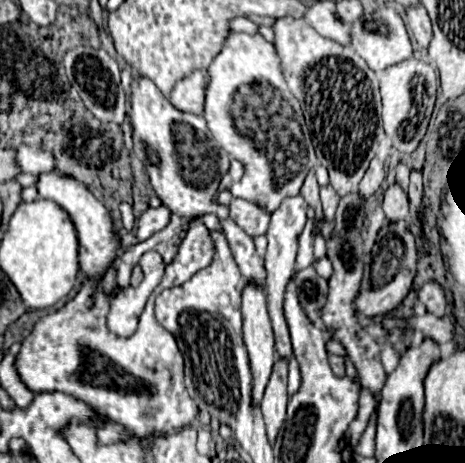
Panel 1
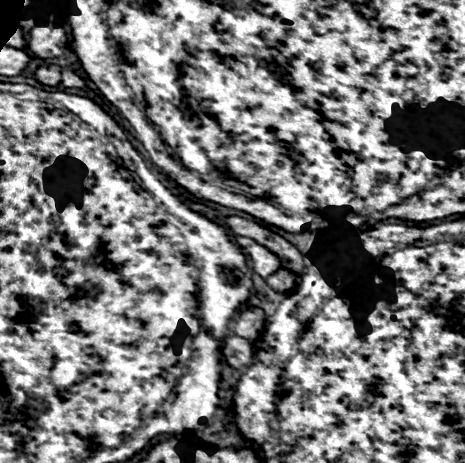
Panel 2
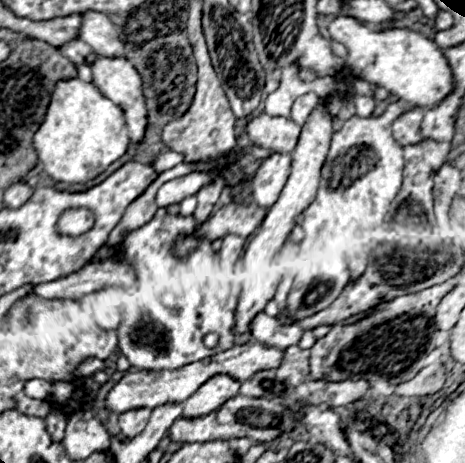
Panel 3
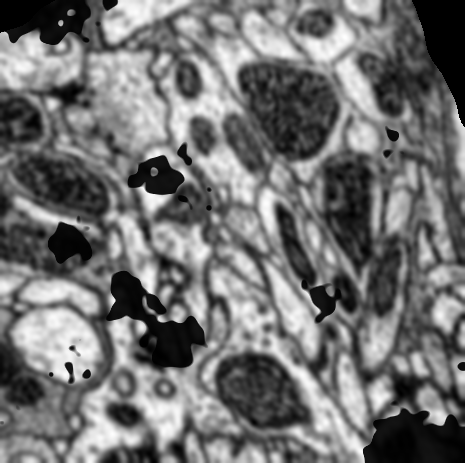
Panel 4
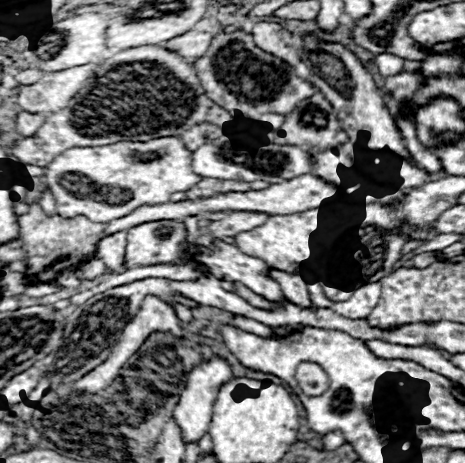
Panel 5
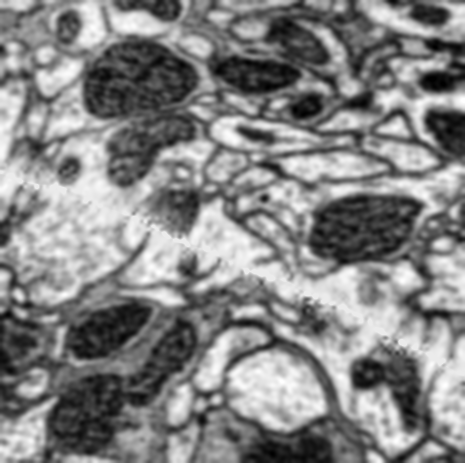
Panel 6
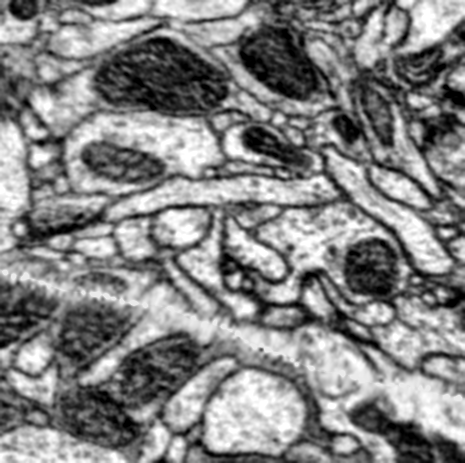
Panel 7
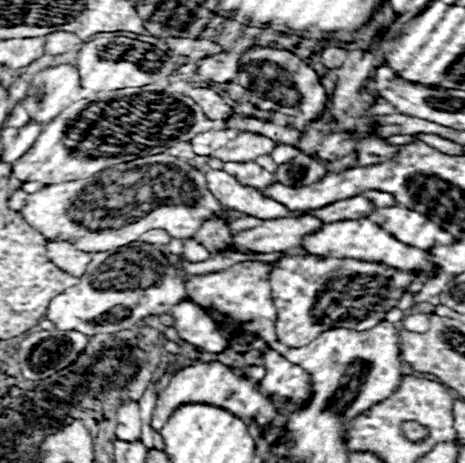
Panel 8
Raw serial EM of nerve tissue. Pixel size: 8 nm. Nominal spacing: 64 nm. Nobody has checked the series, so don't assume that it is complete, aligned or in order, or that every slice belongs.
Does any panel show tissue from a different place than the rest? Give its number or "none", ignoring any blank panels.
2

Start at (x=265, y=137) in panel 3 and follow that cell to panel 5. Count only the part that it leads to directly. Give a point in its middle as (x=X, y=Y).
(x=112, y=249)

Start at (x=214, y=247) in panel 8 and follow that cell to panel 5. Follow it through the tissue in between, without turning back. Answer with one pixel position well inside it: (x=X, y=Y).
(x=208, y=188)

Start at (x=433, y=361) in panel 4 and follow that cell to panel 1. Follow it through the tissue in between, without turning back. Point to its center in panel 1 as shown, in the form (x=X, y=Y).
(x=365, y=405)

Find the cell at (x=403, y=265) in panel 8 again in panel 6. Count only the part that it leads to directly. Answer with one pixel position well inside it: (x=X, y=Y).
(x=332, y=165)

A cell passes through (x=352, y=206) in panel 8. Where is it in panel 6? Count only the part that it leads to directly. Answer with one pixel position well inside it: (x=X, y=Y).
(x=233, y=132)

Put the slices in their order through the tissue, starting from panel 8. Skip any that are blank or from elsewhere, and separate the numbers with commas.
8, 1, 6, 4, 5, 7, 3

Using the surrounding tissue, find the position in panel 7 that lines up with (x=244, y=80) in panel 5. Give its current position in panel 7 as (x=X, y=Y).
(x=280, y=80)

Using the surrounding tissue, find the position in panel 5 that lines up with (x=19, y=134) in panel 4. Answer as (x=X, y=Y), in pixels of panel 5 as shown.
(x=26, y=346)

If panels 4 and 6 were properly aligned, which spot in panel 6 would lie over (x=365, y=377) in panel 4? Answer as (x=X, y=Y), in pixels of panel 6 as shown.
(x=382, y=128)

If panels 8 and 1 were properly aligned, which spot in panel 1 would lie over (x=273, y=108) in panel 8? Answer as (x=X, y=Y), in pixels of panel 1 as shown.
(x=367, y=255)

